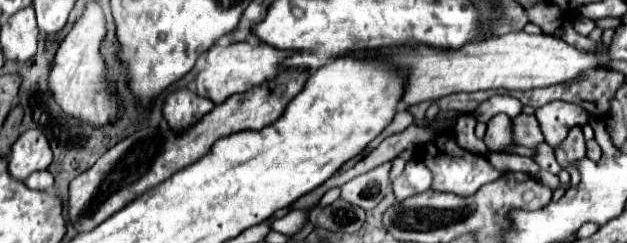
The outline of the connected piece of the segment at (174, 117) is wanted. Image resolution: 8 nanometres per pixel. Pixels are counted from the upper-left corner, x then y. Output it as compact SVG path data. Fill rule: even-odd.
M184 88L184 90L176 90L166 98L164 118L168 120L172 130L184 132L188 126L194 126L212 108L214 104L208 98L200 98L194 90Z

